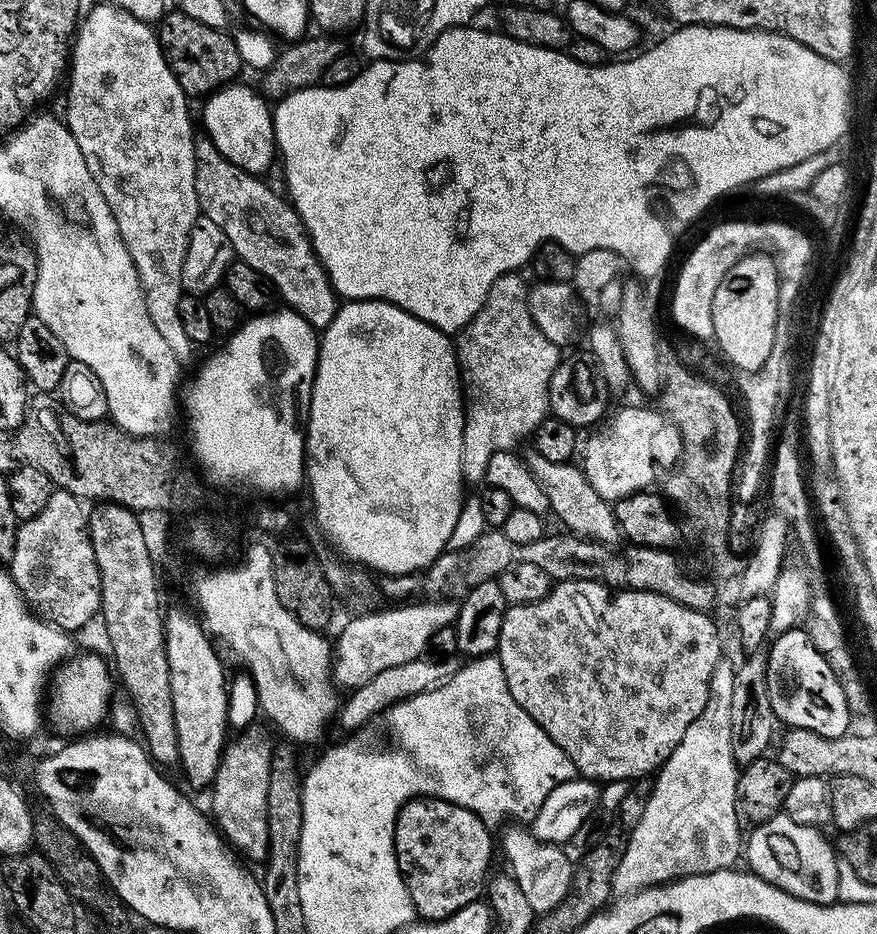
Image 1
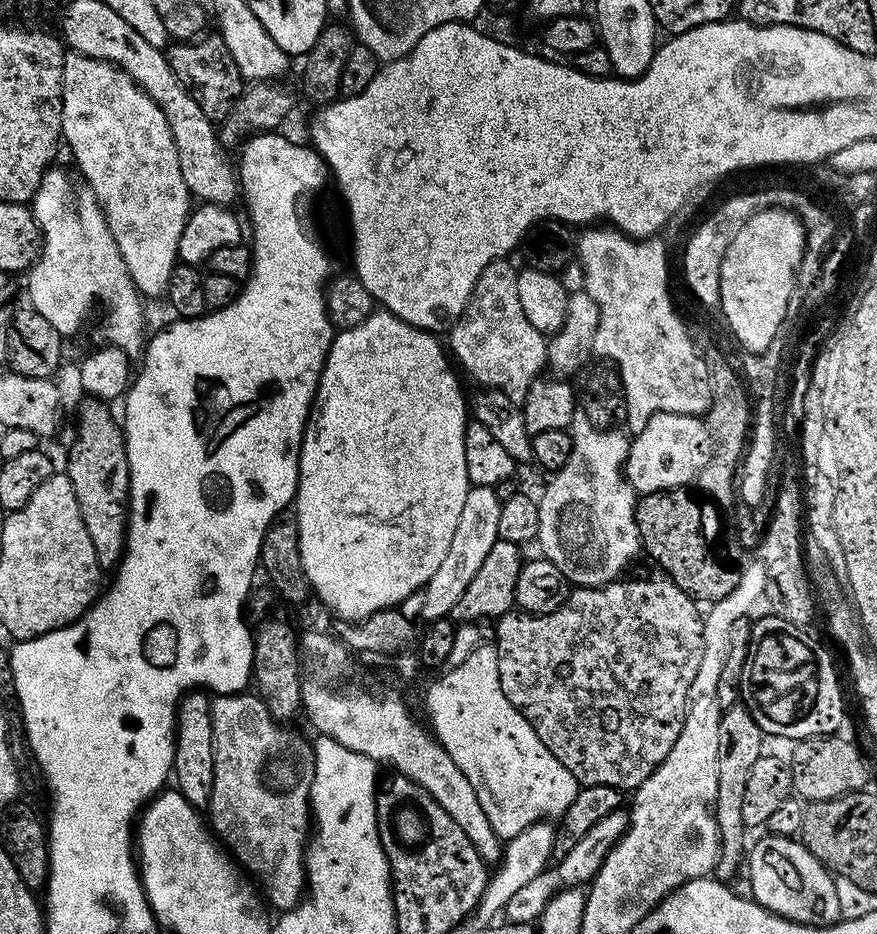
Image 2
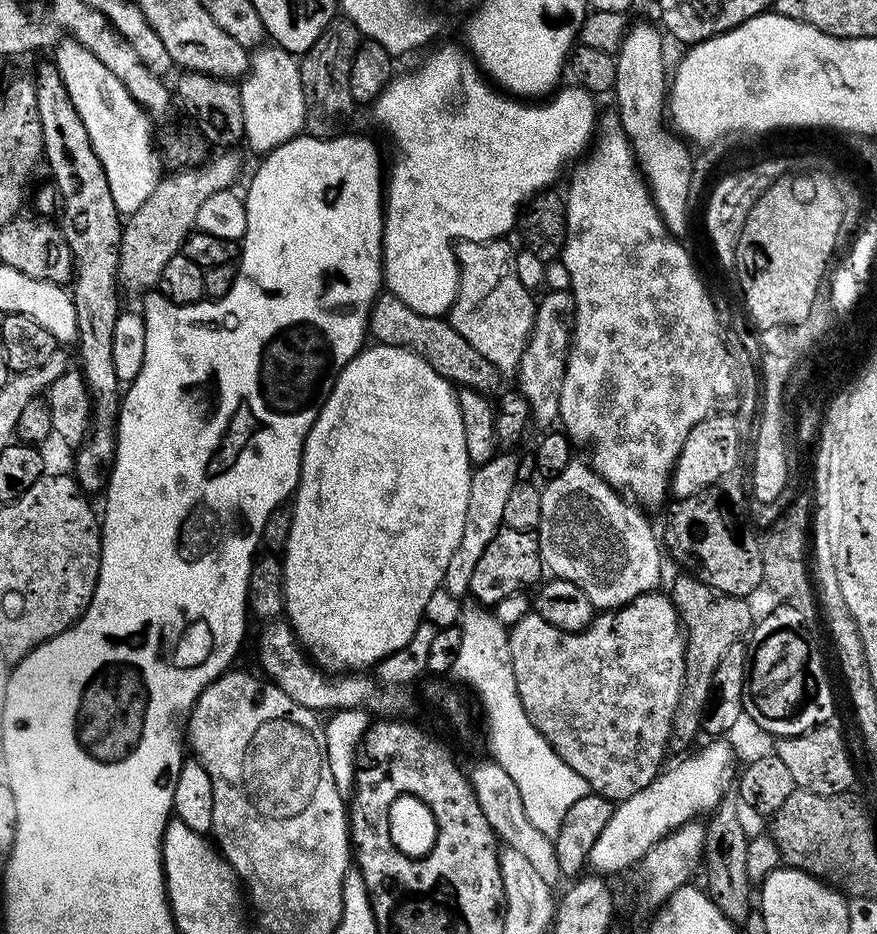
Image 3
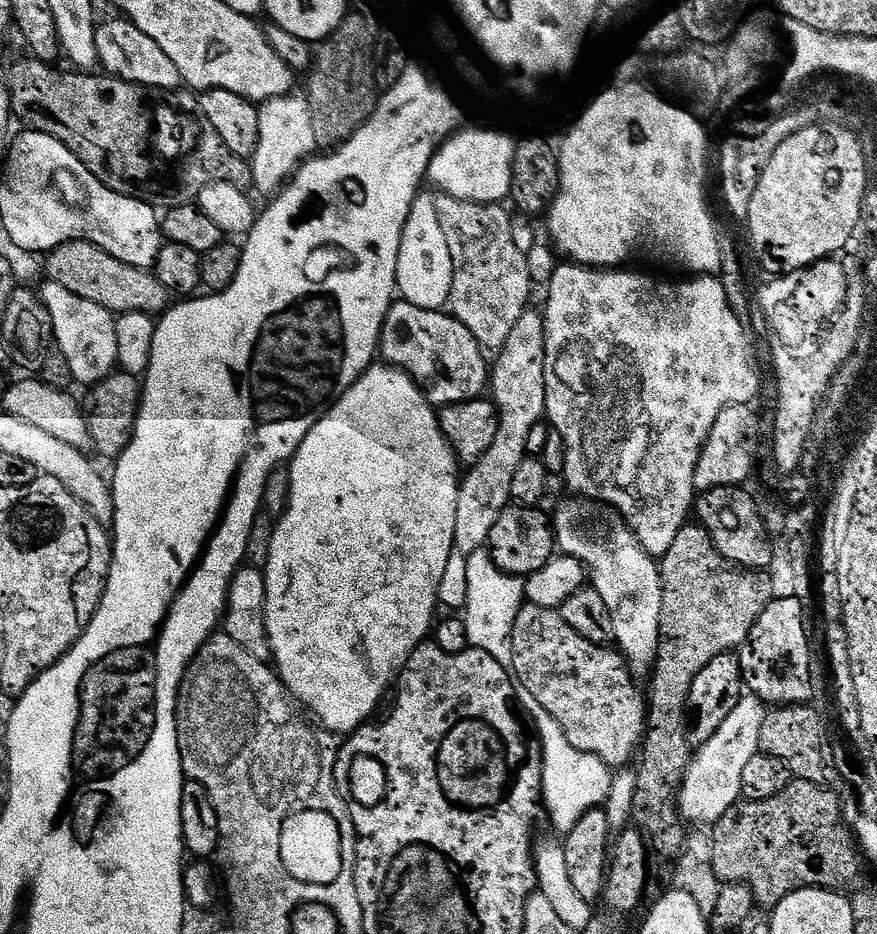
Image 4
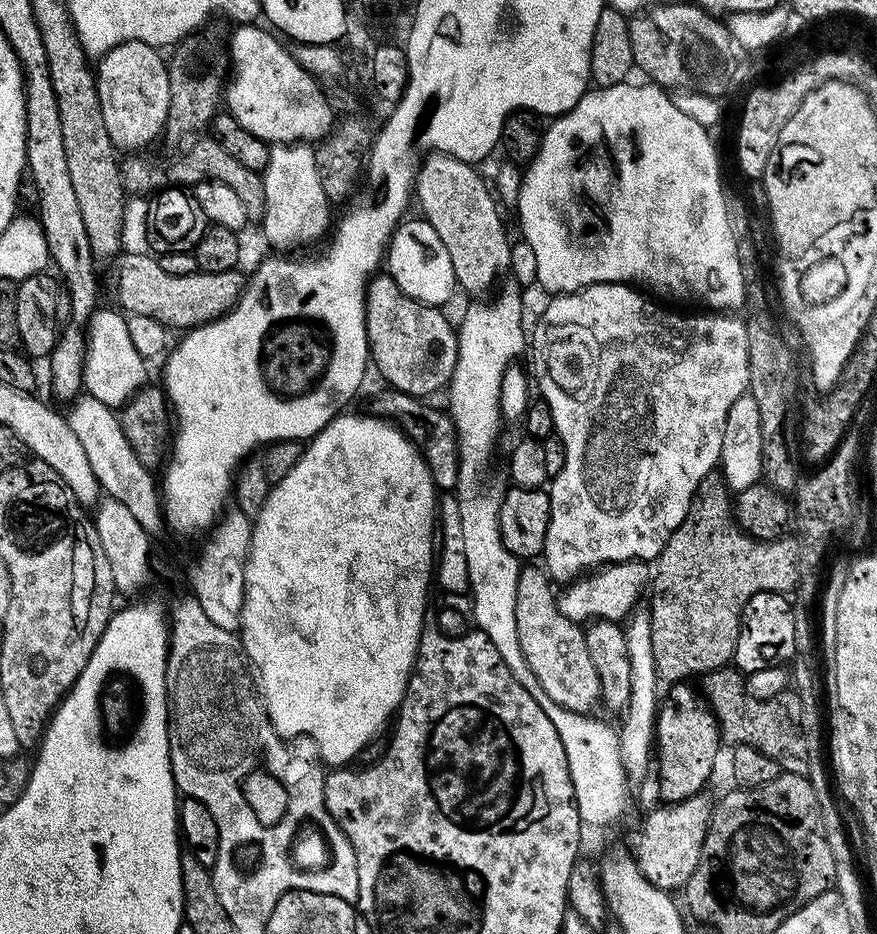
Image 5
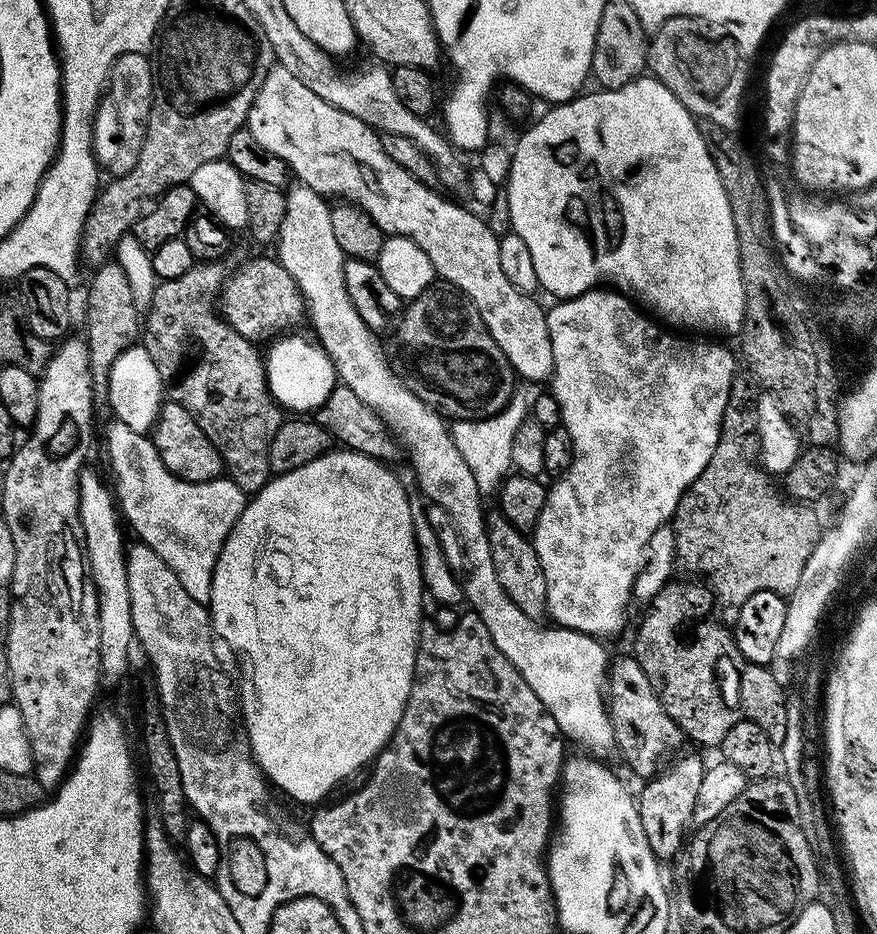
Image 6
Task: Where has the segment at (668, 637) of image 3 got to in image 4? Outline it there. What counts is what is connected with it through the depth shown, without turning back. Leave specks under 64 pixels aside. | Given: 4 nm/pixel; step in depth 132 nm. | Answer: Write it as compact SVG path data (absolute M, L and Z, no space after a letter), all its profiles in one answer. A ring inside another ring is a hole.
M527 602L521 604L514 618L514 626L508 633L508 650L510 653L510 672L515 683L530 690L538 706L546 710L560 723L566 738L572 746L583 752L594 754L608 765L609 769L620 770L628 759L635 757L638 745L646 727L646 700L637 681L628 670L624 657L615 647L595 644L582 634L570 630L562 622L559 611L546 606L534 606Z

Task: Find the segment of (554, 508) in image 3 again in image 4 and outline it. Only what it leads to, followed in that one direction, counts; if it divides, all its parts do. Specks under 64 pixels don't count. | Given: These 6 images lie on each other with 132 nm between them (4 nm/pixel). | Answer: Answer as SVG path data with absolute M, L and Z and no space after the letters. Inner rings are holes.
M573 495L551 513L554 544L563 555L573 556L584 565L591 587L602 594L610 614L612 640L633 677L651 669L660 641L660 569L657 561L638 542L624 517L615 508Z

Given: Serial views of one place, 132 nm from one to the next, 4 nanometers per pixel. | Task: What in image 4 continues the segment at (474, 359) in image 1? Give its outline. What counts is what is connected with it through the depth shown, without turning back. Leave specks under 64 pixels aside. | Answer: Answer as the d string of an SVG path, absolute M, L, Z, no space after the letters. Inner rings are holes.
M447 194L435 197L438 226L442 226L442 238L452 263L452 281L448 291L447 311L455 316L485 350L499 350L514 322L529 307L528 291L534 288L532 272L528 269L527 255L518 250L513 243L511 222L513 217L504 206L494 202L477 202L472 198L457 198Z

